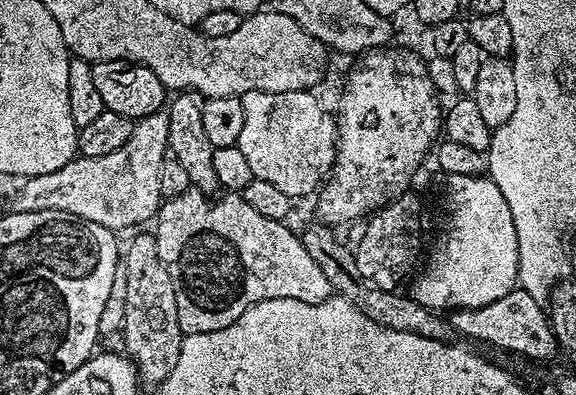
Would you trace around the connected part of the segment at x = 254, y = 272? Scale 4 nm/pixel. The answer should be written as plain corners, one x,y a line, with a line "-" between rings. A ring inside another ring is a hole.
192,189
181,193
181,197
164,199
160,203
159,213
153,220
157,257
161,257
161,261
169,265
173,289
177,297
177,321
184,336
196,335
197,333
213,333
217,329
225,329
229,325
233,325
233,321
237,321
237,317
241,317
241,313
245,313
250,307
266,299
296,299
306,303
323,303
324,300
332,298
333,292
329,285
329,277
325,277
325,273
321,273
317,261
313,261
313,257
309,257
309,253
305,250
302,238
296,232
294,235
286,227
287,225
286,222
277,219
261,217
261,213
256,213
243,199
242,194
239,193
223,193
218,197
208,197
204,192

